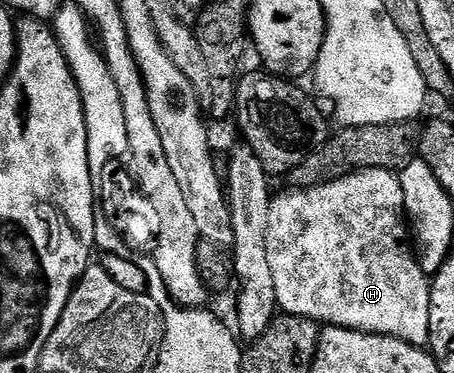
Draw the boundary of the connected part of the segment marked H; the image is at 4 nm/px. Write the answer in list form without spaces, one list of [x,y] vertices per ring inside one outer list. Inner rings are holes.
[[[373,167],[372,169],[368,169],[367,171],[356,171],[352,175],[346,175],[342,179],[337,179],[336,181],[332,181],[331,183],[325,183],[324,185],[320,185],[319,187],[307,187],[305,189],[290,189],[287,190],[287,195],[278,195],[275,194],[272,199],[272,207],[275,212],[278,211],[282,215],[294,215],[294,220],[290,223],[290,232],[286,235],[286,247],[290,250],[290,256],[286,259],[286,267],[290,270],[290,283],[283,282],[281,287],[279,288],[278,293],[278,304],[281,307],[281,310],[288,315],[299,315],[300,317],[308,317],[309,319],[315,319],[320,325],[329,325],[331,327],[347,327],[348,329],[352,329],[353,331],[367,331],[370,335],[391,335],[392,337],[396,337],[400,341],[404,341],[405,343],[410,343],[413,347],[420,347],[423,349],[429,348],[430,345],[430,289],[432,286],[431,276],[428,274],[426,276],[426,271],[424,268],[418,264],[418,259],[414,256],[415,248],[412,246],[410,248],[410,243],[406,240],[406,231],[408,235],[408,216],[406,213],[406,194],[404,193],[404,189],[402,188],[402,180],[399,178],[397,174],[393,171],[386,171],[385,169],[376,169]]]

